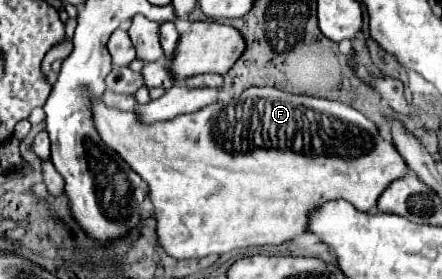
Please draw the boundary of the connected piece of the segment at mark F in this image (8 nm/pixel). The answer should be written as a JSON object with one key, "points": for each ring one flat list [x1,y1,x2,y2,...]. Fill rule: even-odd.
{"points":[[249,88,241,94,239,102,229,102,227,106,217,102,211,104,199,112,193,114,181,114,173,120,165,120,161,124,137,124,137,118,127,118,127,112,121,112,119,108,109,108,101,98,97,98,97,104,93,104,93,122,101,136,101,140,113,148,125,162,149,184,149,196,157,210,157,236,159,244,165,248,165,252,173,258,201,258,207,254,225,254,235,248,247,248,247,246,279,246,295,236,305,234,305,220,309,220,309,212,313,208,319,208,321,204,329,200,347,200,361,212,371,212,377,206,377,200,381,192,401,176,407,176,409,168,403,160,403,156,397,152,391,138,383,138,377,130,377,126,367,120,363,114,353,110,347,104,331,102,325,98,311,98,311,96,295,96,281,92,277,88]]}

